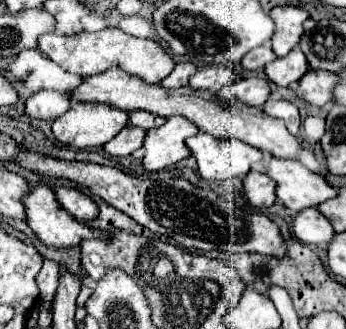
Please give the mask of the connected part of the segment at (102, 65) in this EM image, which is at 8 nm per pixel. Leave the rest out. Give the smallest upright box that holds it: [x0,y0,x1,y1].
[39,28,175,84]

